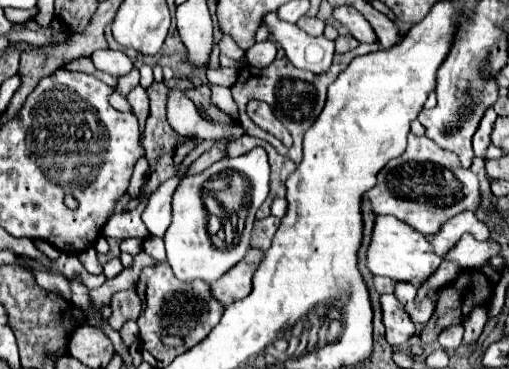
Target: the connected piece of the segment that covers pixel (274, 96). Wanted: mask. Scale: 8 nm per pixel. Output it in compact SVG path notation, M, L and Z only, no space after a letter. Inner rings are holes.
M379 40L373 42L373 44L359 44L355 50L343 54L343 56L335 56L333 60L333 66L325 72L325 74L311 74L311 72L305 72L305 70L297 70L287 58L281 58L281 60L275 60L273 64L269 64L267 68L259 70L259 68L253 68L253 66L243 66L239 70L239 78L237 82L231 86L231 92L233 92L233 100L237 102L237 108L239 112L245 112L245 104L249 100L263 100L271 106L273 114L277 116L277 120L283 122L283 126L289 130L289 134L293 136L293 146L289 148L289 154L285 154L289 160L293 160L295 164L301 162L303 158L303 134L309 130L309 126L317 120L317 116L321 114L323 106L325 106L325 94L327 94L327 88L331 82L335 82L335 78L349 66L349 62L355 58L355 56L361 56L361 54L367 54L367 52L373 52L373 50L379 50L381 44Z

